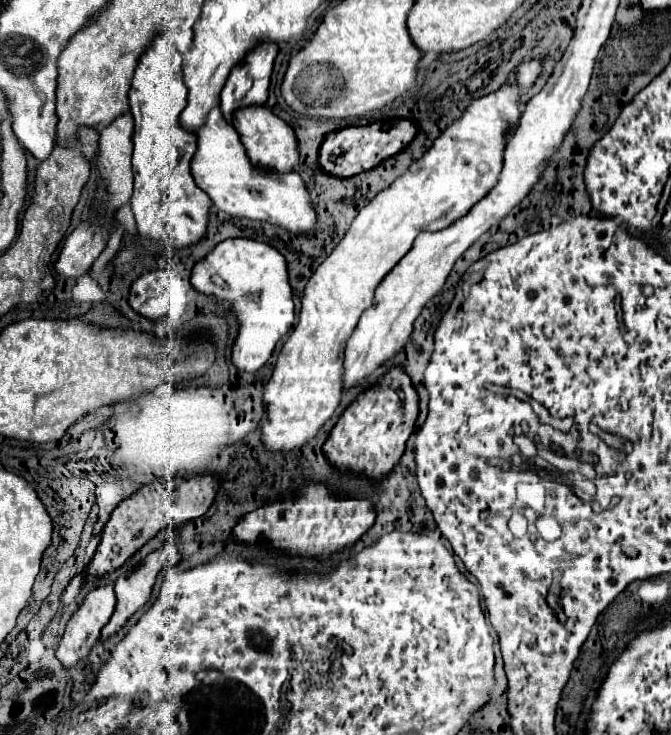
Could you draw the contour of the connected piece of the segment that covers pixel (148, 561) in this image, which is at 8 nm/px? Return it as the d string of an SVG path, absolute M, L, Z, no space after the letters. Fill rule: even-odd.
M168 541L164 547L148 553L130 575L120 575L116 579L116 609L108 625L102 629L102 639L114 635L128 617L148 601L156 575L168 565L168 561L178 561L178 557L176 545Z

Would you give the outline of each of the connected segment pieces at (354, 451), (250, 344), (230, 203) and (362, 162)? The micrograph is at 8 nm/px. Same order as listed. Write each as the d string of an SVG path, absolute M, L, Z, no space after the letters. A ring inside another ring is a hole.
M392 369L384 373L376 385L358 393L354 401L340 413L322 447L324 455L338 469L364 471L370 479L382 479L400 461L406 441L414 431L416 417L418 393L412 385L412 379L404 369ZM396 389L404 391L404 399L396 395Z
M226 239L194 263L190 283L204 295L232 303L232 311L240 321L240 335L236 337L232 349L234 365L240 371L250 373L264 367L274 351L274 345L294 321L294 301L284 257L274 247L254 239ZM250 293L260 293L260 299L252 301L248 297Z
M214 107L206 115L206 121L202 129L196 131L196 137L198 149L192 157L192 175L196 185L204 193L208 193L210 201L218 209L236 217L276 223L292 233L308 233L310 229L314 229L316 211L310 203L310 195L302 177L296 171L274 173L270 169L252 165L244 151L244 145L240 143L238 133L222 117L220 107Z
M408 119L376 121L364 127L344 127L340 131L328 133L320 145L318 167L332 177L354 177L362 171L370 171L384 159L400 153L416 135L416 125Z

